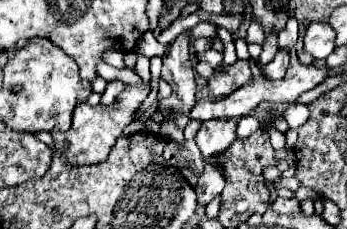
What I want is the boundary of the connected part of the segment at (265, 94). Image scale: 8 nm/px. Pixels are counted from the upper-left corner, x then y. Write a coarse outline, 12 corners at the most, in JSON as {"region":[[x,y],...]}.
{"region":[[291,56],[279,82],[251,62],[253,80],[219,102],[197,100],[191,118],[235,118],[261,102],[293,104],[325,82],[329,66]]}

